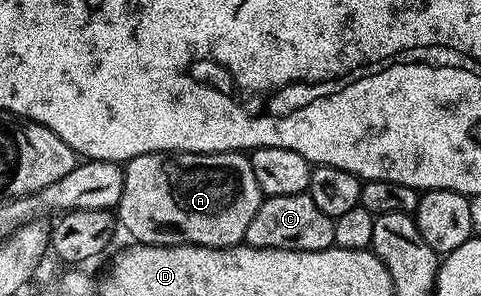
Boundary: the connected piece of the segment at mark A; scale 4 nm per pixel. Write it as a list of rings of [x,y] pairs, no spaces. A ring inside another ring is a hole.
[[[236,151],[234,153],[146,153],[137,155],[132,161],[126,162],[123,169],[123,186],[121,187],[121,199],[117,206],[117,221],[135,236],[134,240],[140,245],[200,245],[210,249],[232,249],[246,238],[249,231],[249,222],[253,215],[261,207],[265,199],[261,187],[253,175],[250,156],[246,152]]]

